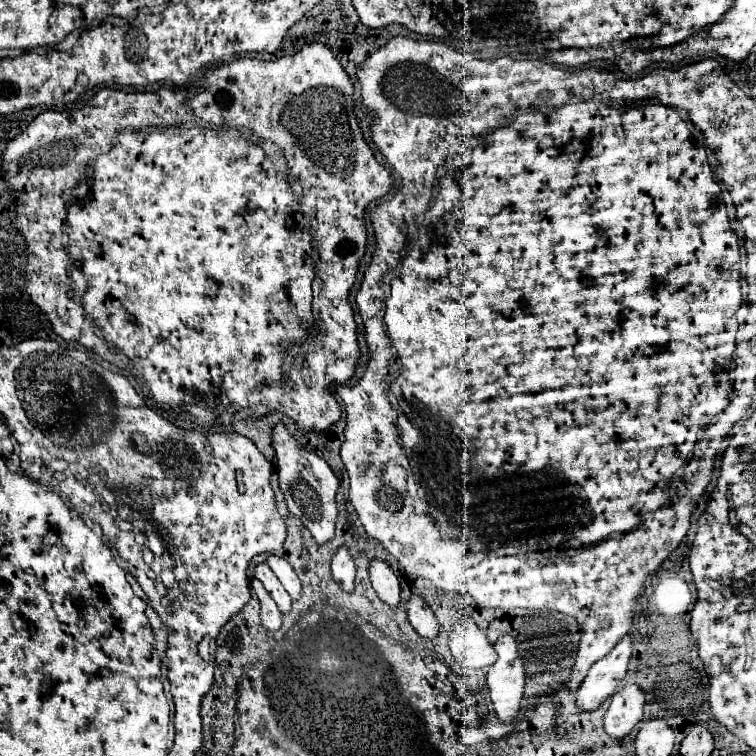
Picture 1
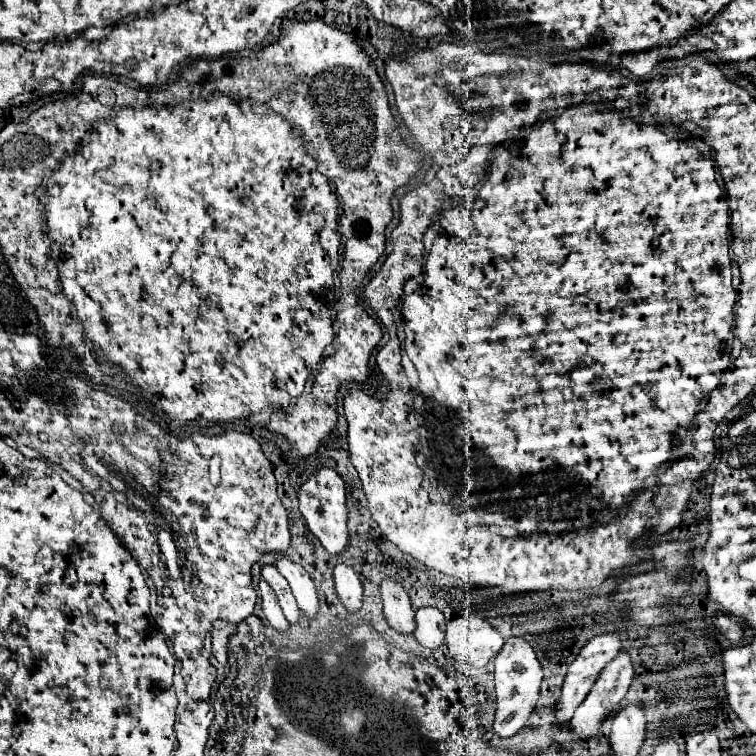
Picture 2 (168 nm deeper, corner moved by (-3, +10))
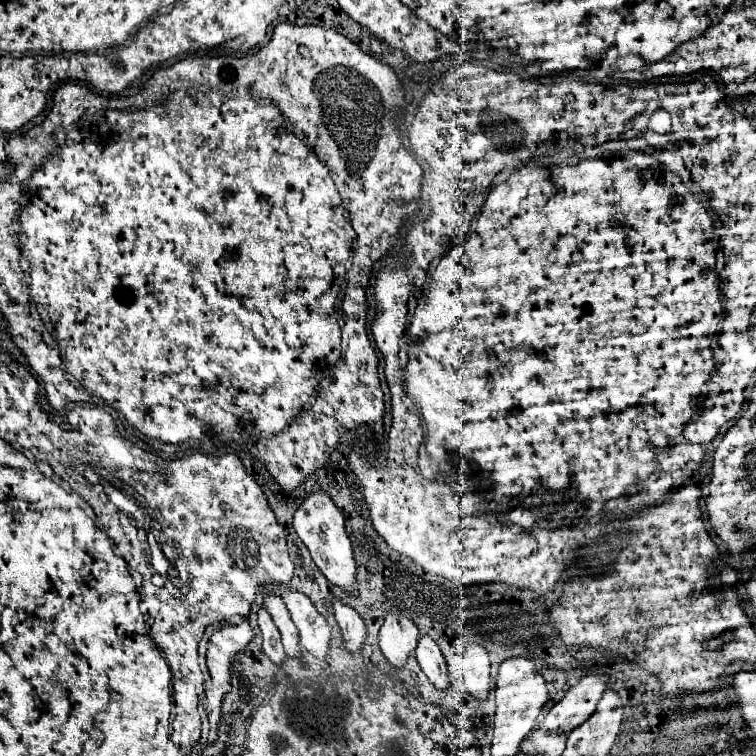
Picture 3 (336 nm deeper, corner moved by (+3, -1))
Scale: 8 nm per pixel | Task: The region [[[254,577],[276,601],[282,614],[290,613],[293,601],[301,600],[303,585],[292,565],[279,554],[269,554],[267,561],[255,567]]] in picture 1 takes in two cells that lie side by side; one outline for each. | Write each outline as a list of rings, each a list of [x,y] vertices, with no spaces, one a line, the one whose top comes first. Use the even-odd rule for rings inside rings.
[[[269,554],[265,563],[272,569],[272,572],[282,583],[284,590],[290,595],[290,598],[293,601],[301,600],[303,585],[298,575],[294,572],[292,565],[279,554]]]
[[[265,562],[260,563],[255,567],[254,577],[261,581],[262,585],[264,585],[267,593],[271,595],[271,598],[276,601],[276,605],[278,605],[278,610],[282,612],[282,614],[290,613],[293,607],[293,599],[290,598],[290,595],[284,590],[284,586],[276,575],[272,572],[272,569],[268,567],[268,564]]]

